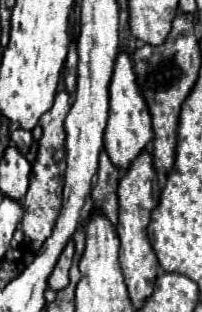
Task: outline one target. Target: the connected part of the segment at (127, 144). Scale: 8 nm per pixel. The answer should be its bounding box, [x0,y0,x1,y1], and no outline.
[104,52,152,170]

